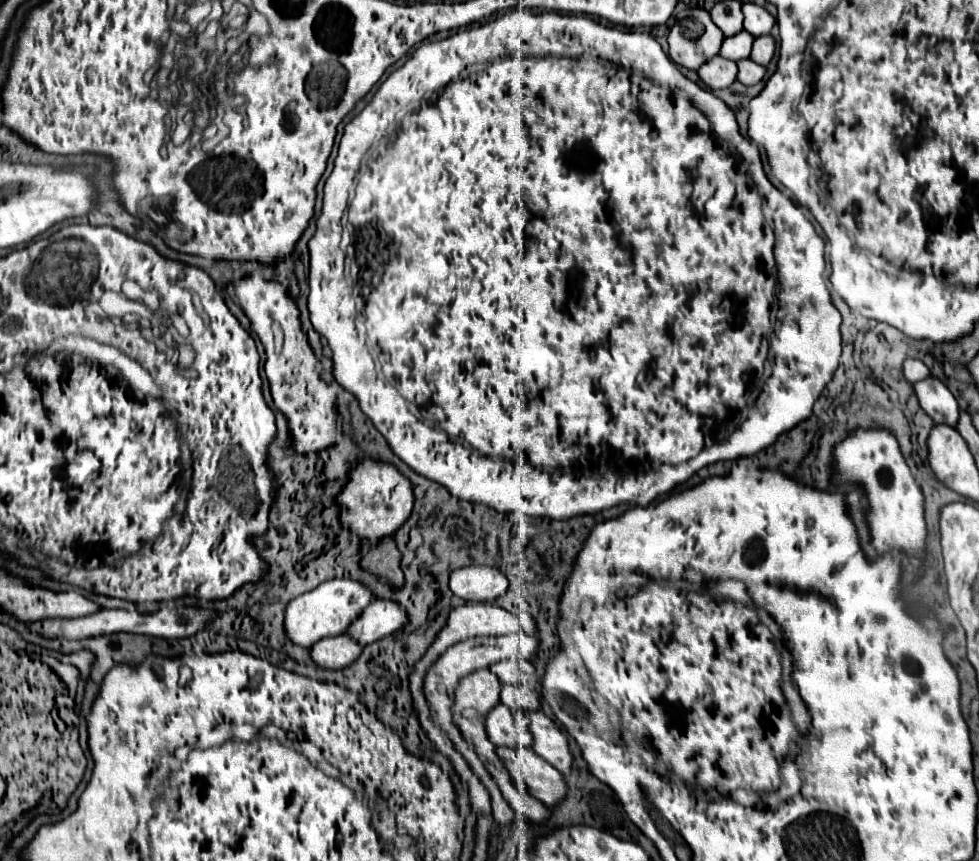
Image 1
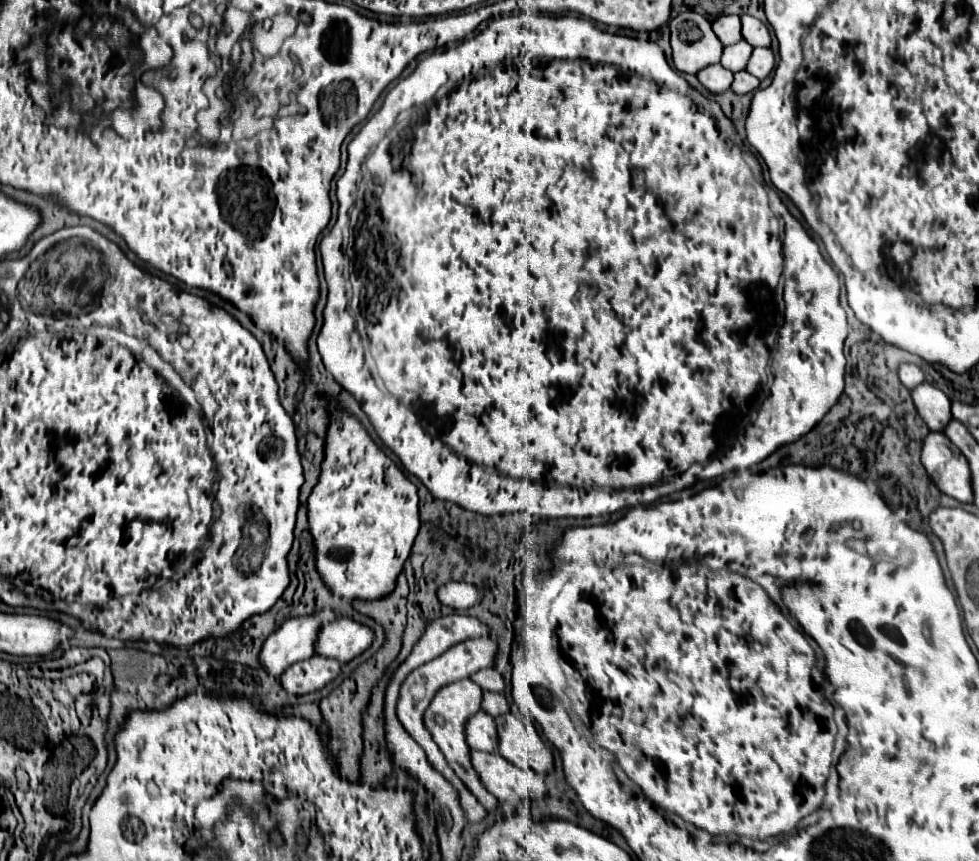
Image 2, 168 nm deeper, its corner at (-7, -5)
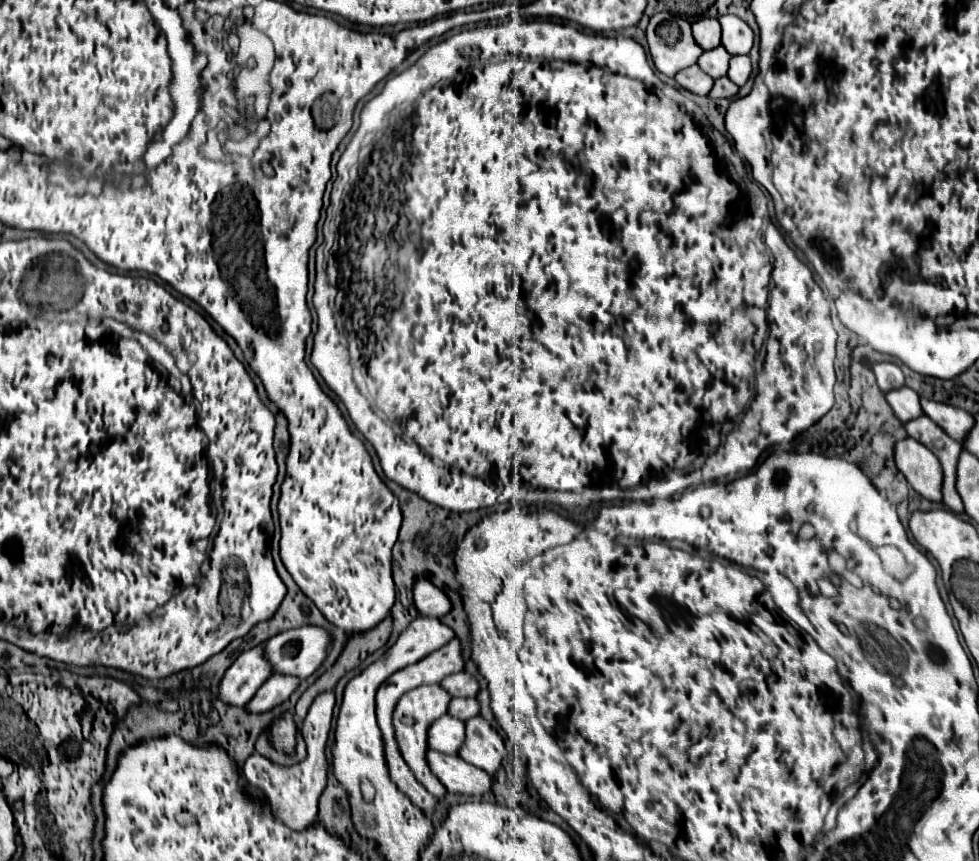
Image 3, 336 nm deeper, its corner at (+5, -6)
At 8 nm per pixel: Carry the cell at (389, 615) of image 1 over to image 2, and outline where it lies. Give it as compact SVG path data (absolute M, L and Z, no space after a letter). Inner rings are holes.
M348 617L332 619L318 631L318 639L314 643L314 653L320 657L338 659L340 663L348 663L364 649L370 647L374 639L372 629L350 621Z

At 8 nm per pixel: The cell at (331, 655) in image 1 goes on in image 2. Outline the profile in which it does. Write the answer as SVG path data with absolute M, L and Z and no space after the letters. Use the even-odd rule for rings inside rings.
M310 657L306 661L298 661L288 667L280 675L280 685L290 695L306 695L322 689L340 673L340 663L336 659L326 657Z

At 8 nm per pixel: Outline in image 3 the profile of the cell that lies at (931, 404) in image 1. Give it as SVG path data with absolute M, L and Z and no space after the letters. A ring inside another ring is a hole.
M908 386L904 388L898 388L898 390L892 390L890 394L886 394L886 400L890 402L894 414L906 424L908 420L916 420L920 418L924 412L922 412L922 406L920 406L920 396L910 390Z

